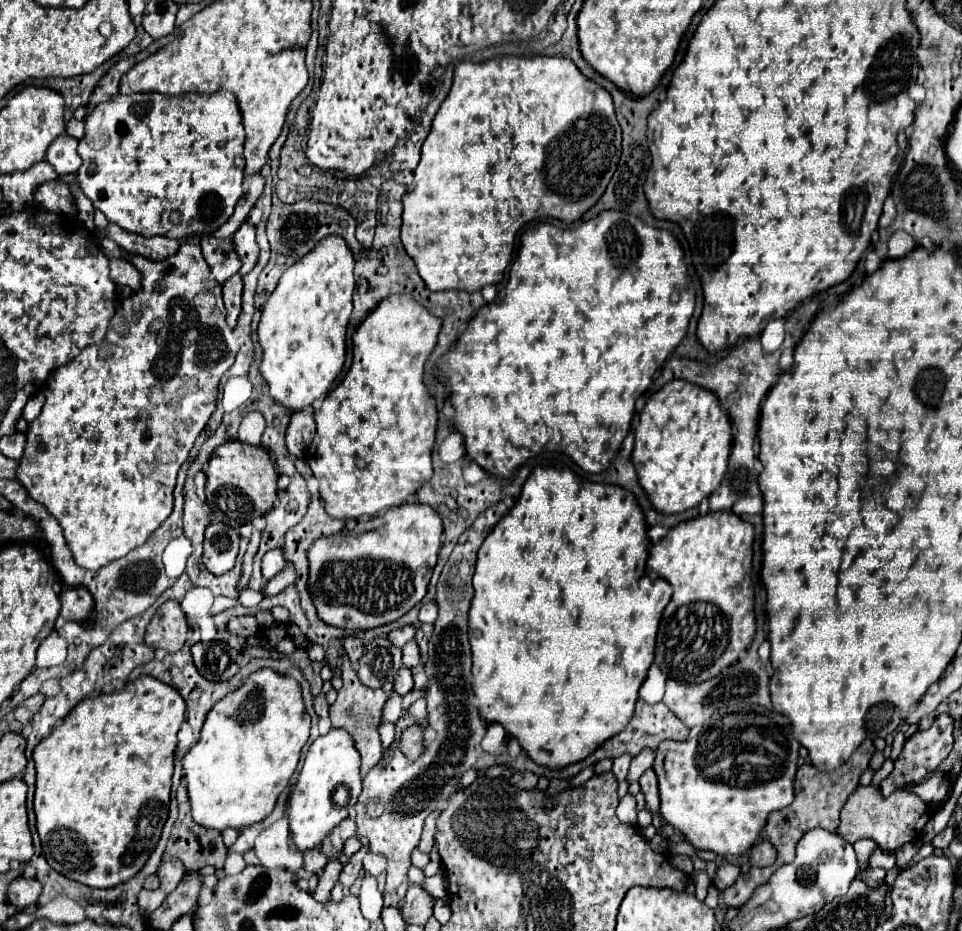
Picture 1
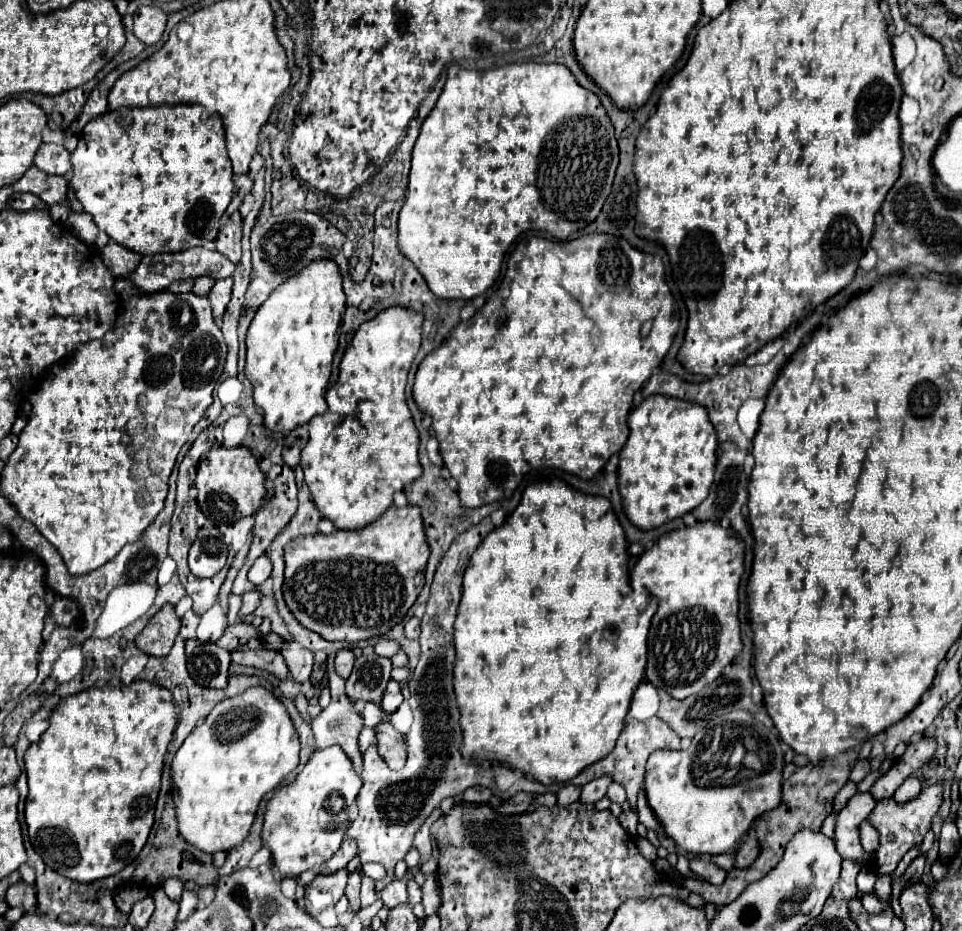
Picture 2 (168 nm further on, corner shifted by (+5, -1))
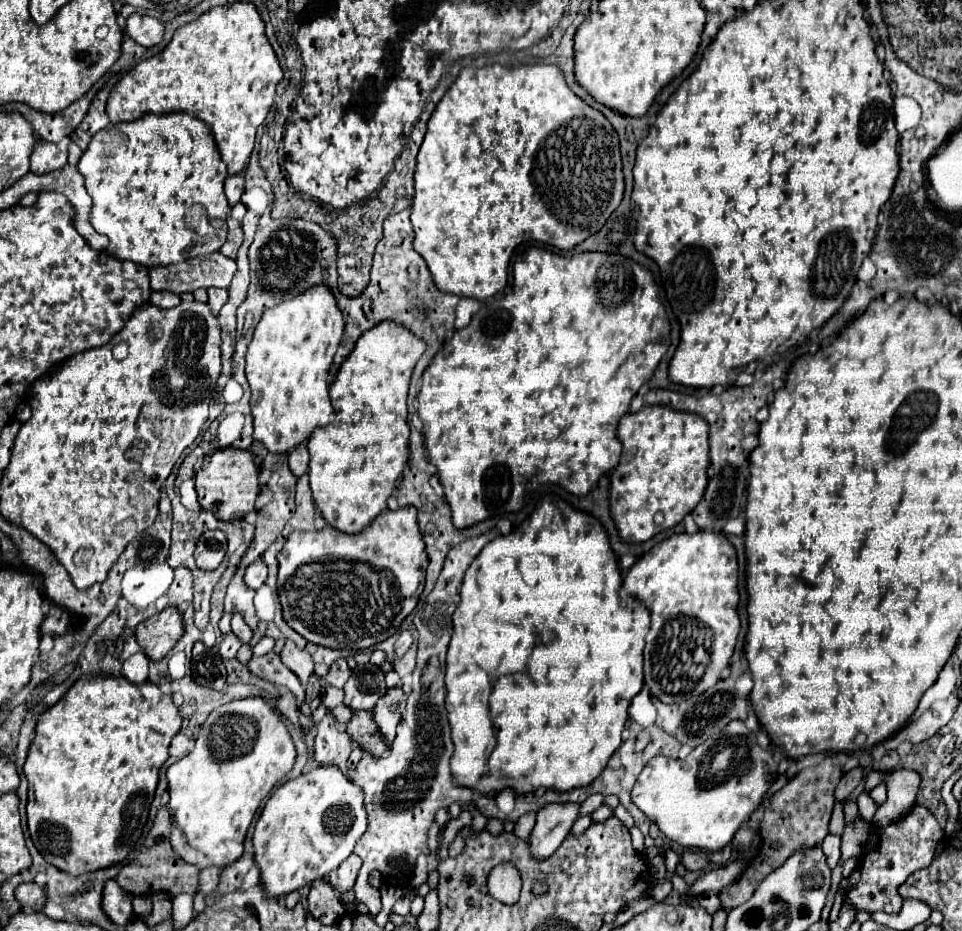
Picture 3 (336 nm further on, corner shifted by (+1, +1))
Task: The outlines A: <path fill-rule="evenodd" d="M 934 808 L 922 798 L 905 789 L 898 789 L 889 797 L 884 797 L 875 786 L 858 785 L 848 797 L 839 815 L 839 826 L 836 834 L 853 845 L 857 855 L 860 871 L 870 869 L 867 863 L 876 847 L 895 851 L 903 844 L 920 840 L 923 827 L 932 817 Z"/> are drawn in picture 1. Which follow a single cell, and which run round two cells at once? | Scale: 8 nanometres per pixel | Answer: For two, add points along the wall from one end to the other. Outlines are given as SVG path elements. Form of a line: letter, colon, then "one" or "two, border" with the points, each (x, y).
A: two, border (853, 844), (857, 839), (870, 837), (877, 846)

